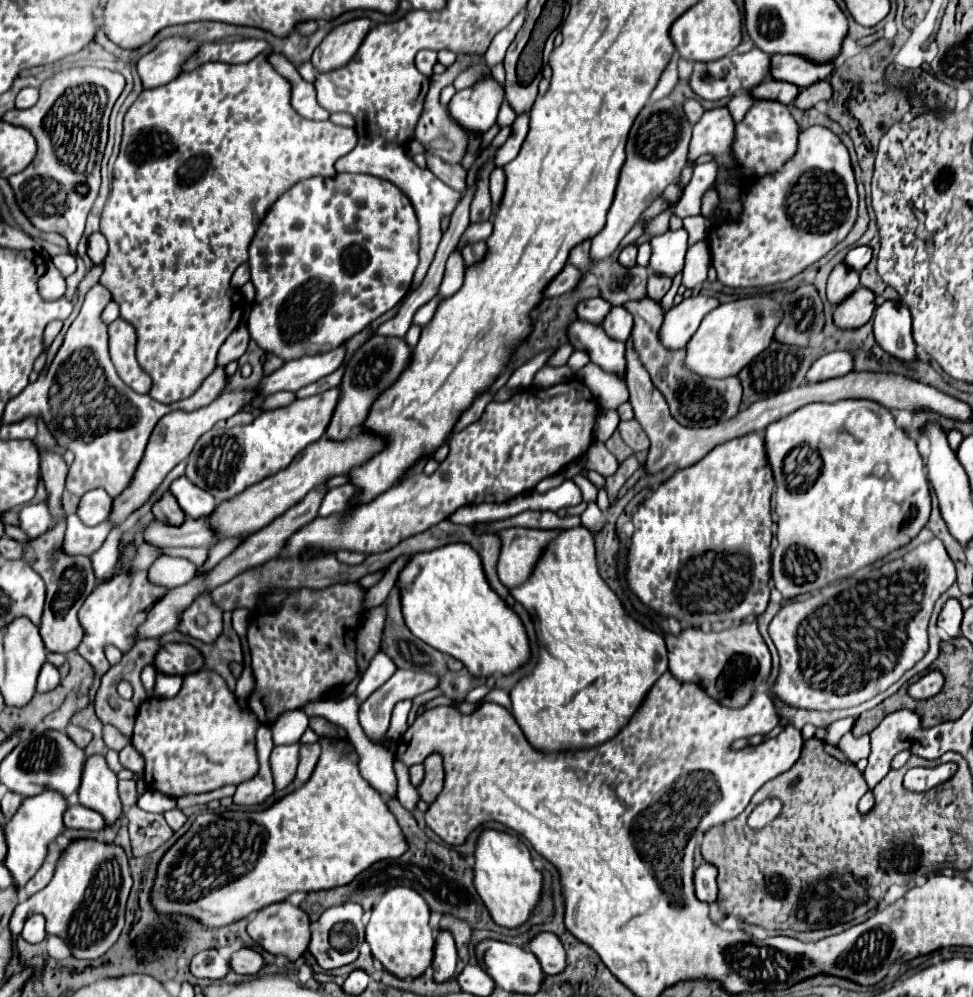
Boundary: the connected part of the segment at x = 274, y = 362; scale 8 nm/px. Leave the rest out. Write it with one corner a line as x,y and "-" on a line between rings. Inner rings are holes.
267,353
266,358
267,359
263,365
264,376
273,373
284,364
284,361
282,361
282,359
272,353

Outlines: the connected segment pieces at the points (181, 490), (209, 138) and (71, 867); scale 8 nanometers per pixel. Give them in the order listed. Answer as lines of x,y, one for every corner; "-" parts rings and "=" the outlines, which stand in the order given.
184,475
178,477
176,481
172,481
170,493
176,497
180,509
194,519
206,517
208,513
212,513
212,507
216,507
216,501
212,499
212,495
204,493
204,489
192,485
192,481
188,481
=
266,55
252,59
250,63
242,65
228,65
228,63
204,63
188,73
182,73
170,85
162,85
156,89
144,89
138,99
132,103
124,117
124,137
120,145
118,159
114,163
114,179
112,191
104,205
102,219
100,219
100,233
106,237
110,245
110,253
104,261
104,271
100,283
112,293
112,299
120,305
120,317
128,321
136,331
136,359
140,367
152,377
152,399
160,403
174,403
178,399
190,397
204,377
208,377
216,369
216,353
226,337
238,327
242,313
242,295
230,287
230,277
238,265
246,263
248,259
248,245
264,219
264,213
272,207
272,203
290,189
296,181
324,175
332,177
336,173
334,163
350,153
356,147
356,131
352,127
340,127
332,121
310,121
300,117
290,105
290,85
280,77
268,63
=
94,839
72,841
66,847
64,857
60,857
60,865
56,867
52,881
36,895
18,903
10,917
12,961
6,965
4,981
12,977
20,965
16,939
24,927
24,921
36,913
44,915
46,919
46,935
56,935
64,939
64,943
72,949
72,955
76,959
102,957
116,943
124,927
124,911
126,911
126,899
130,893
130,887
132,887
130,867
122,847
106,845

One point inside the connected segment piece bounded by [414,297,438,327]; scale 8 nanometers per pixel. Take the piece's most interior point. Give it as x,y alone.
423,315

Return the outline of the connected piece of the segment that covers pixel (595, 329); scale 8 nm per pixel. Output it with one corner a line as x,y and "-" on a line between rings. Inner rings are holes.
576,319
566,327
568,341
574,345
574,349
586,351
590,361
600,365
602,369
608,369
610,373
626,373
624,369
624,349
626,345
620,341
610,339
600,325

